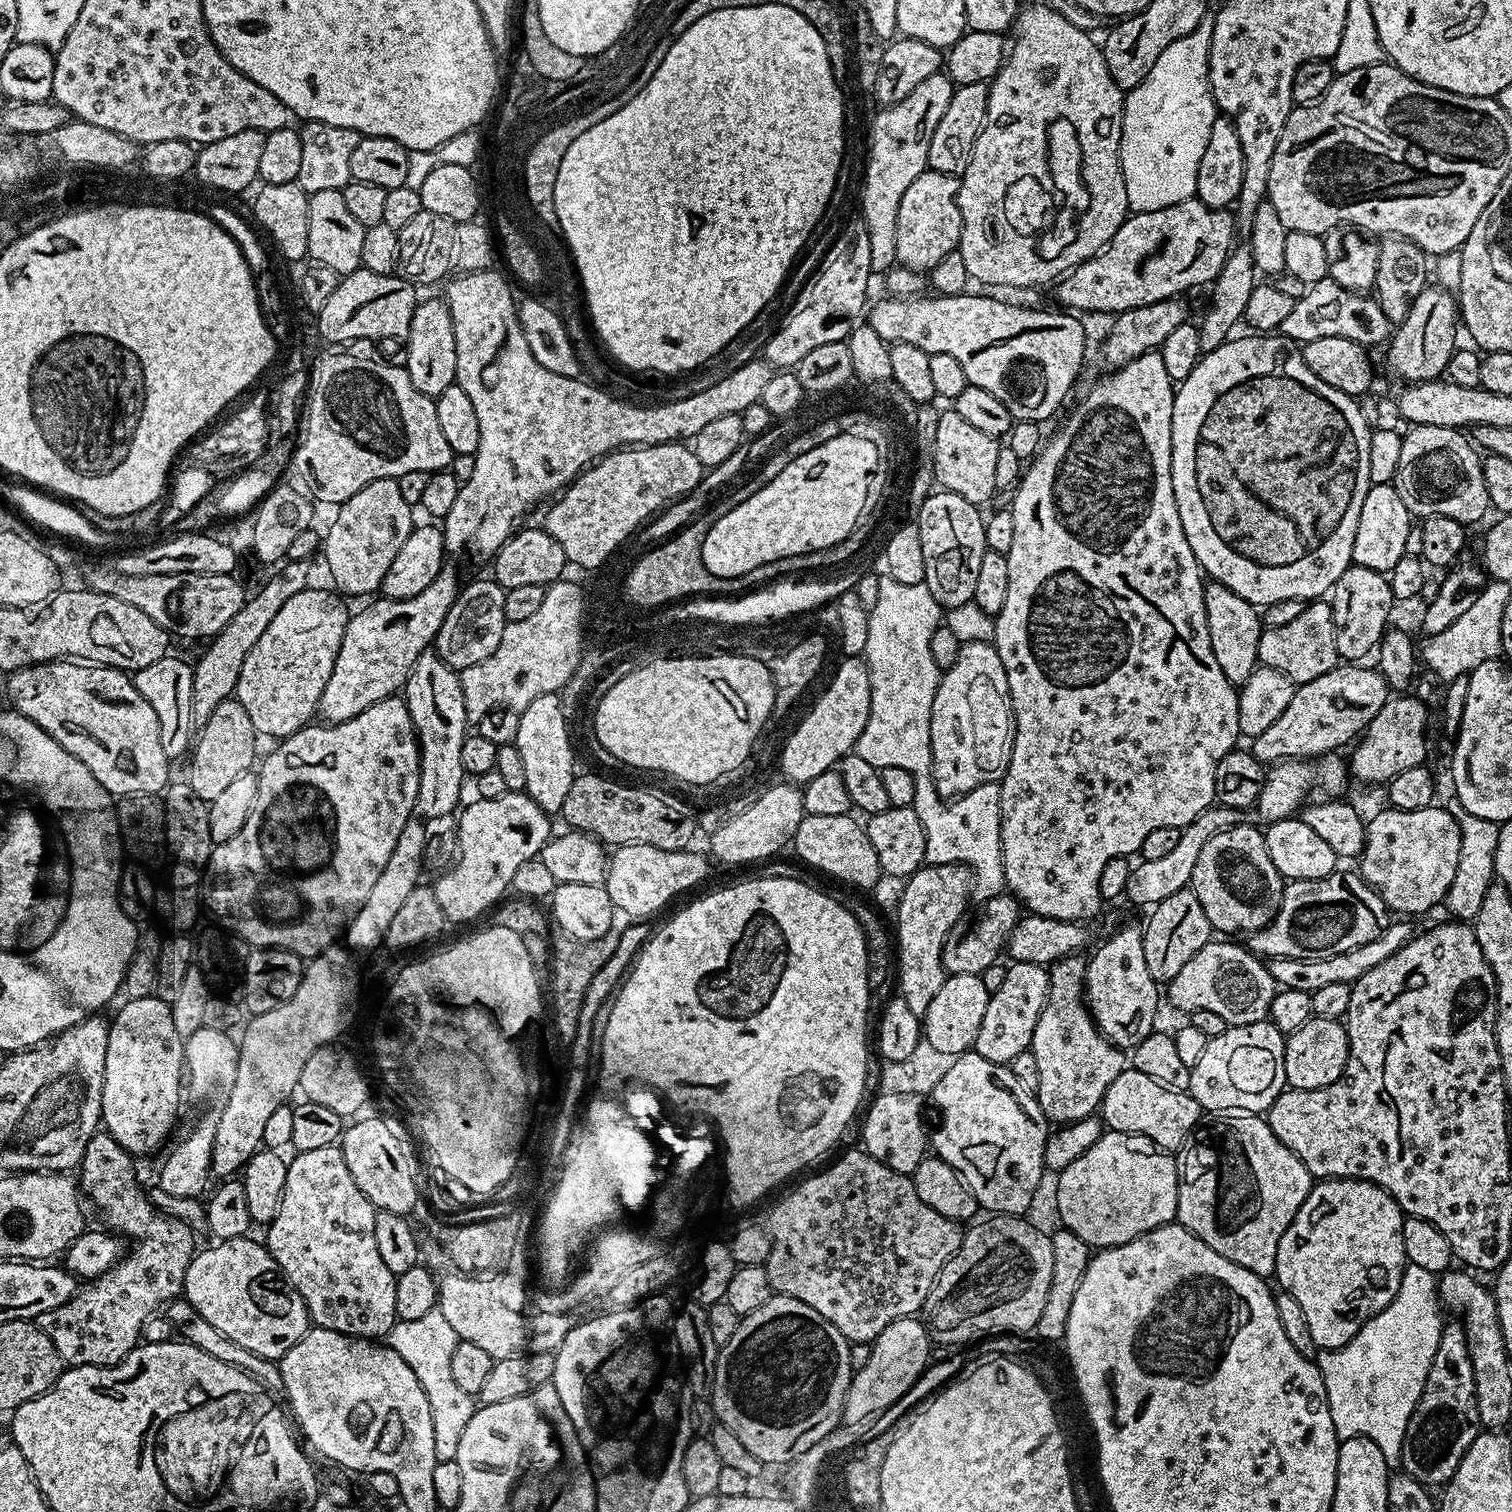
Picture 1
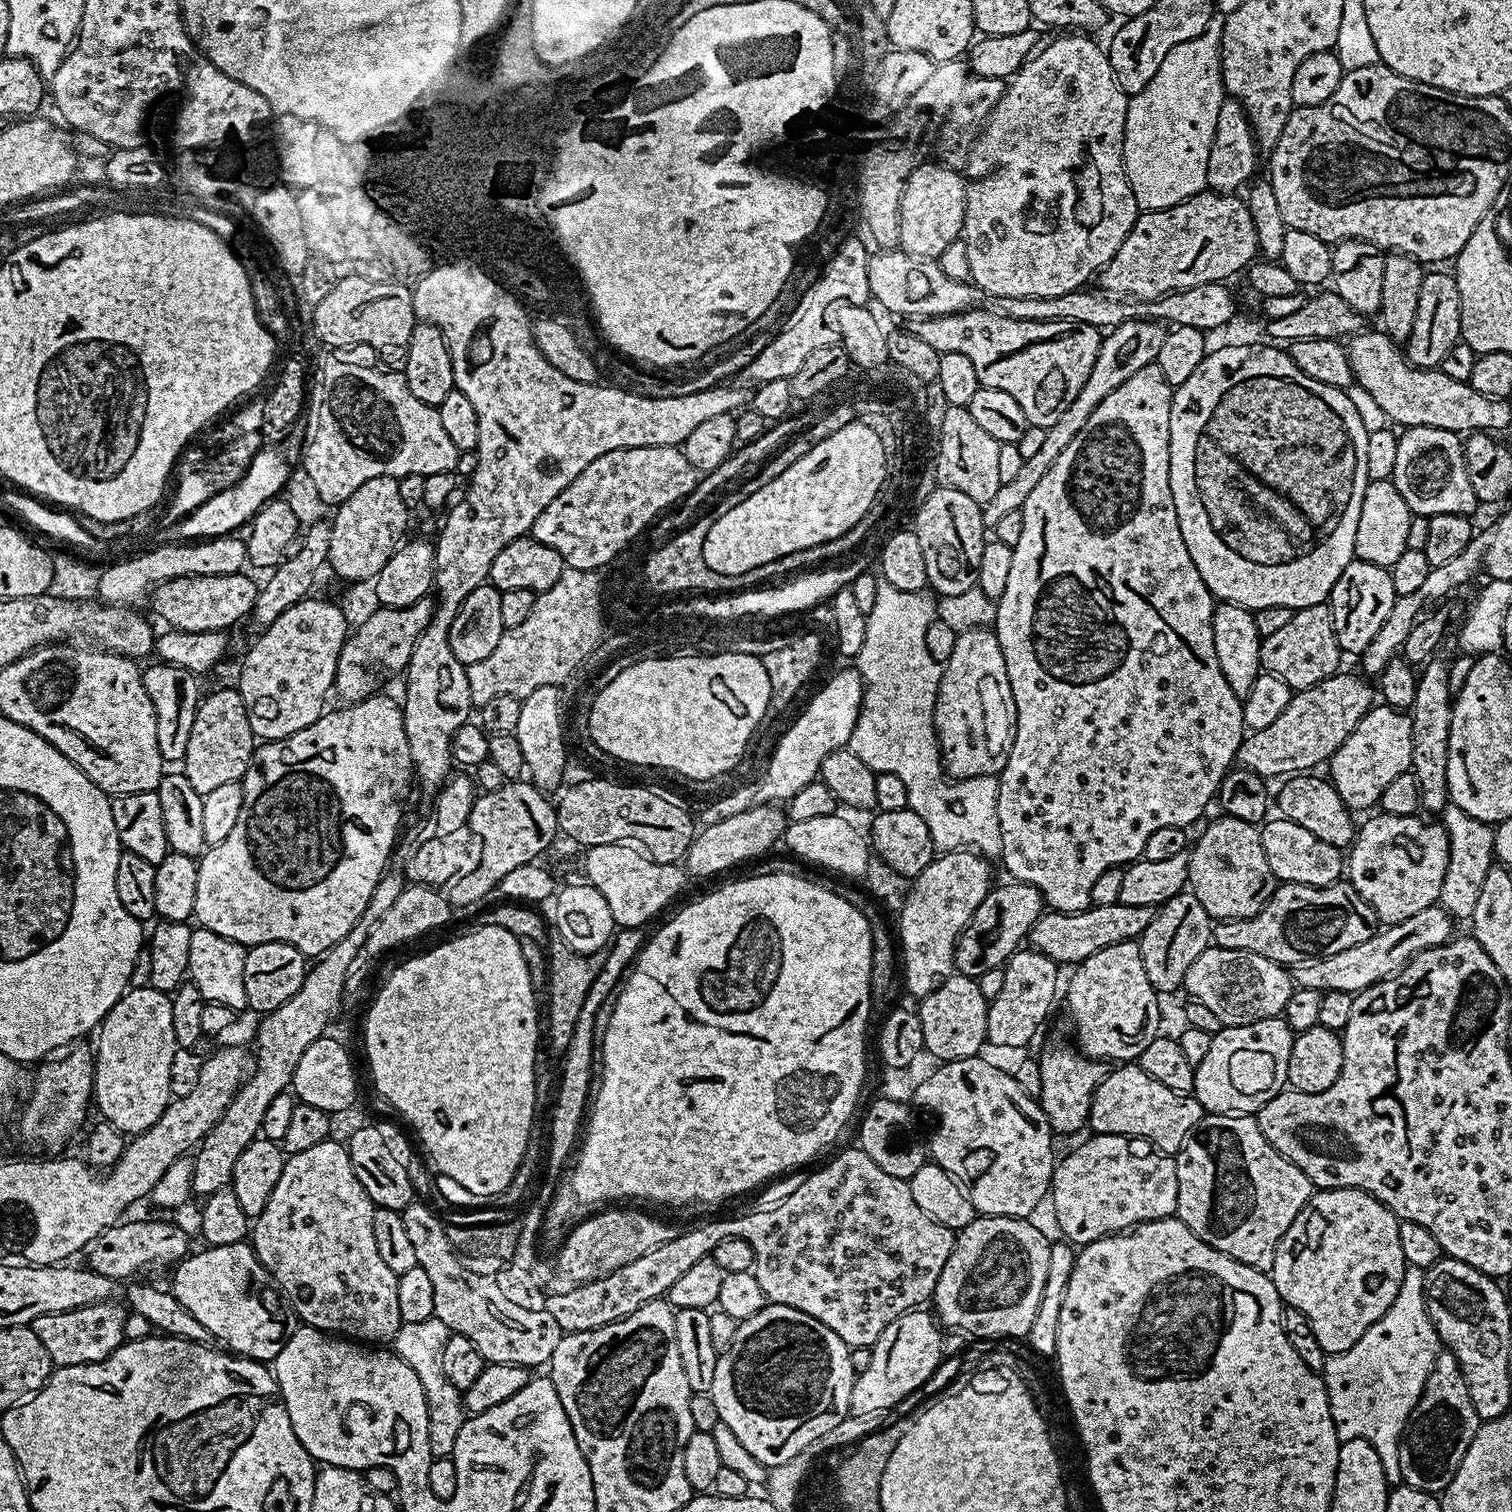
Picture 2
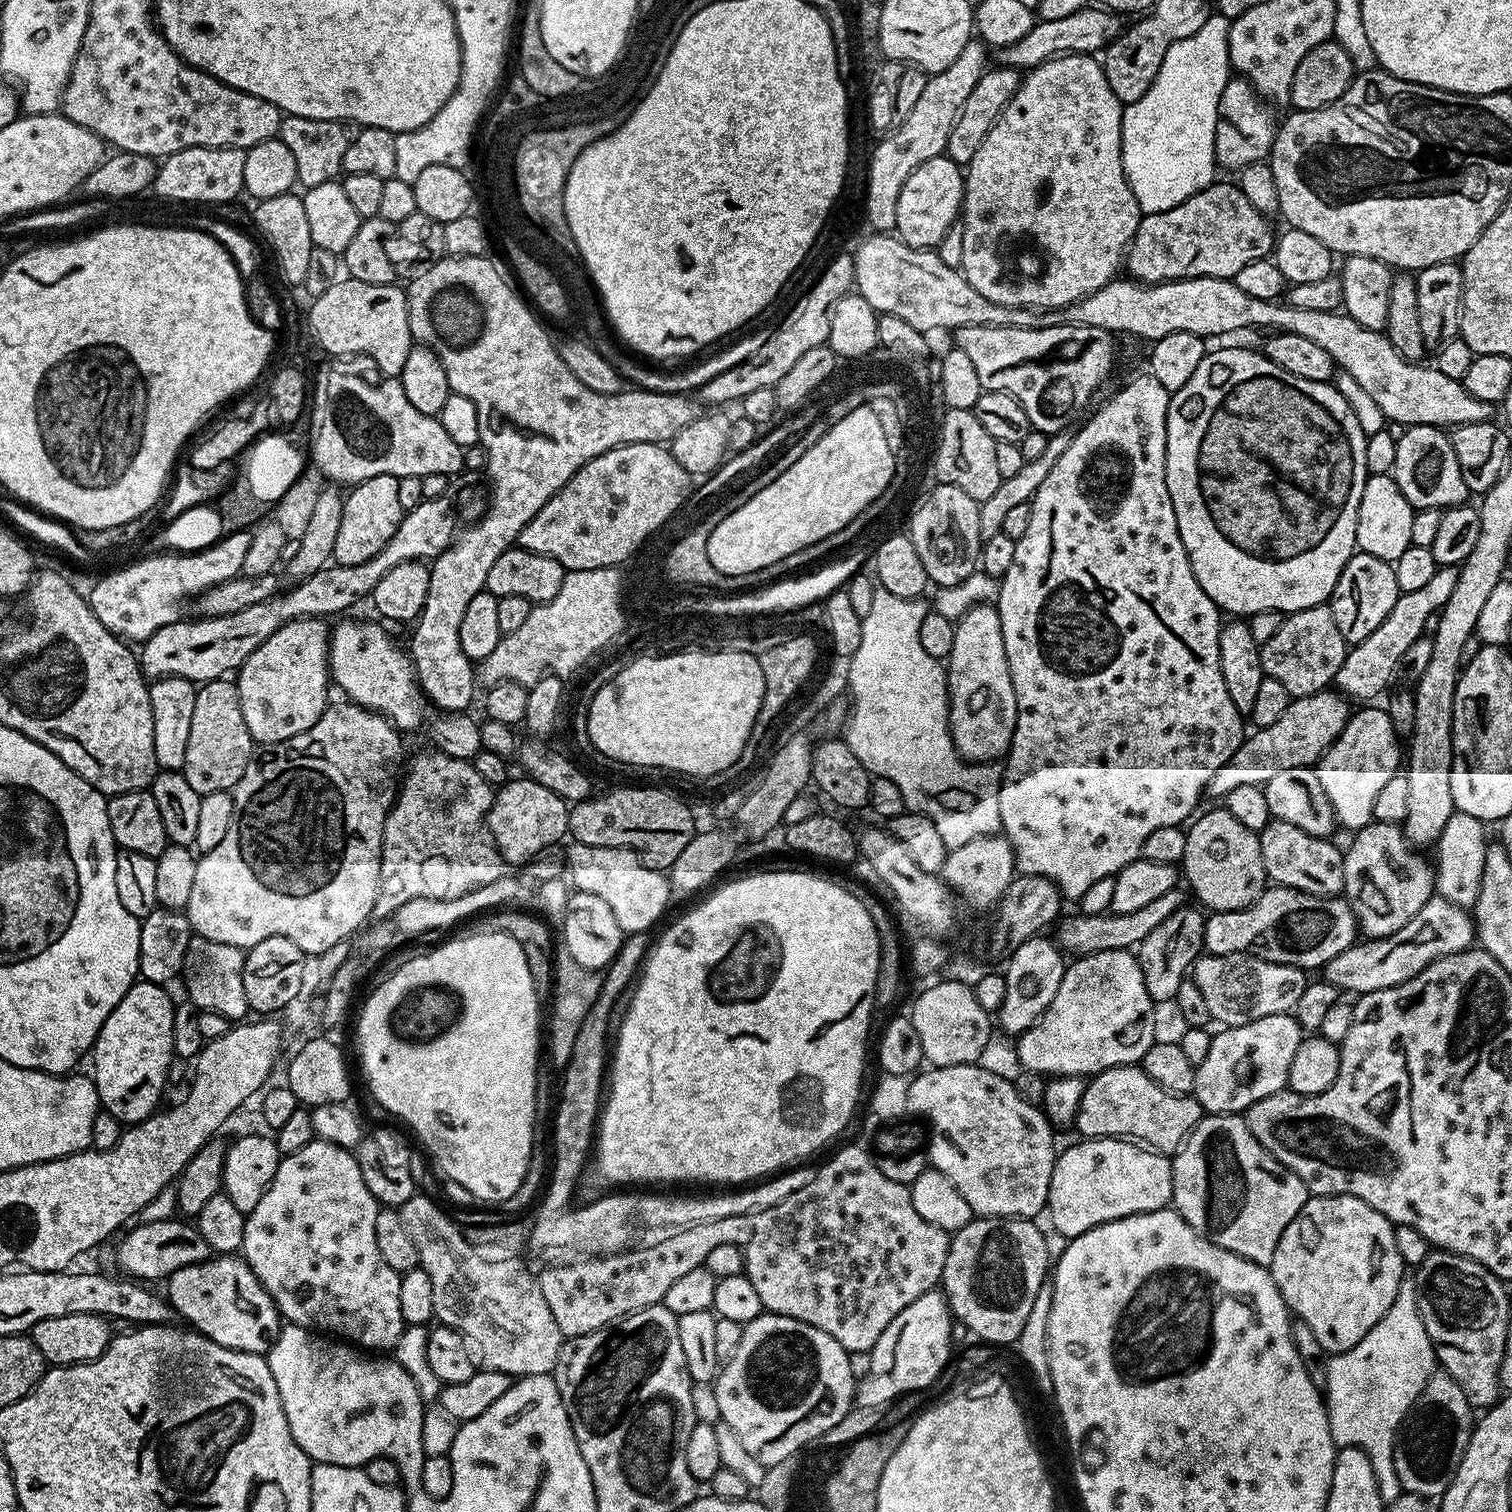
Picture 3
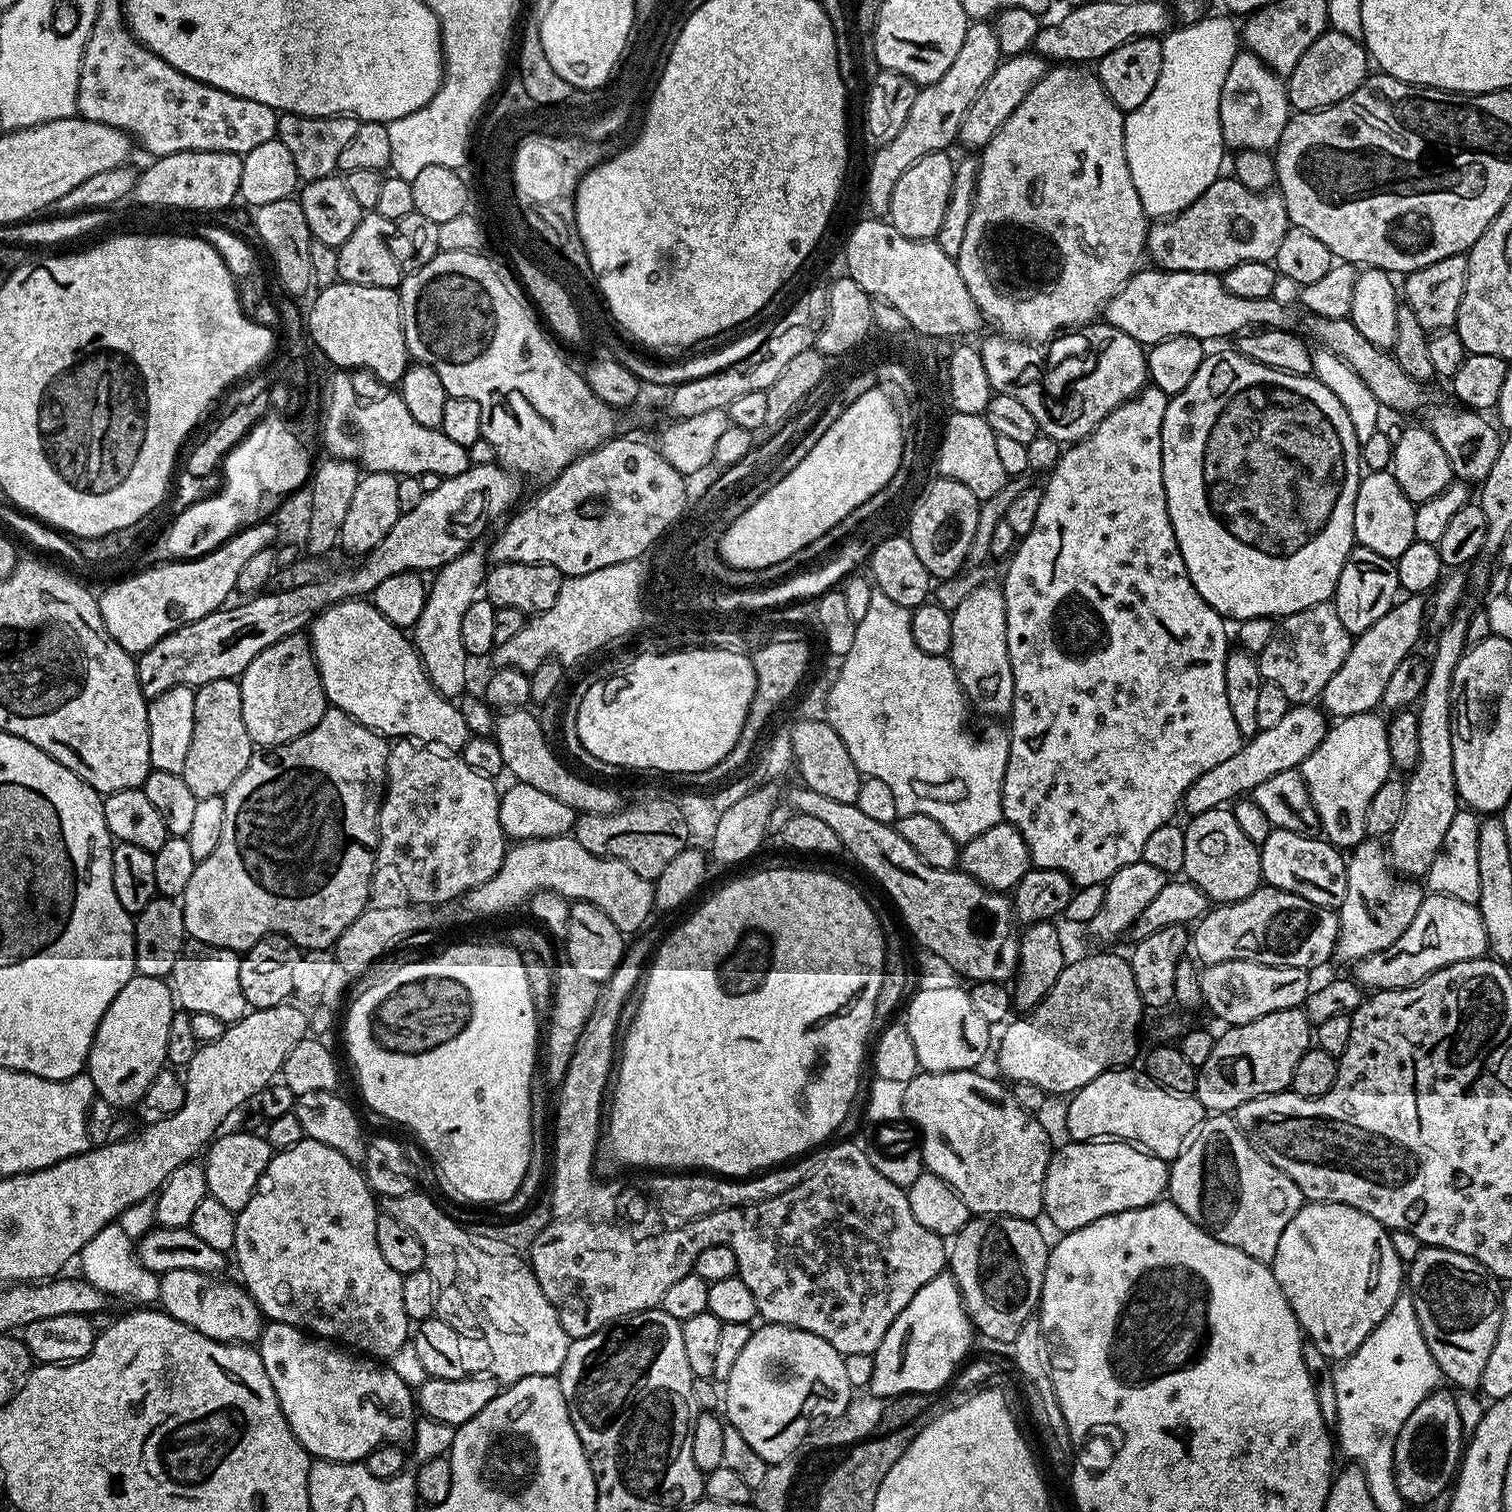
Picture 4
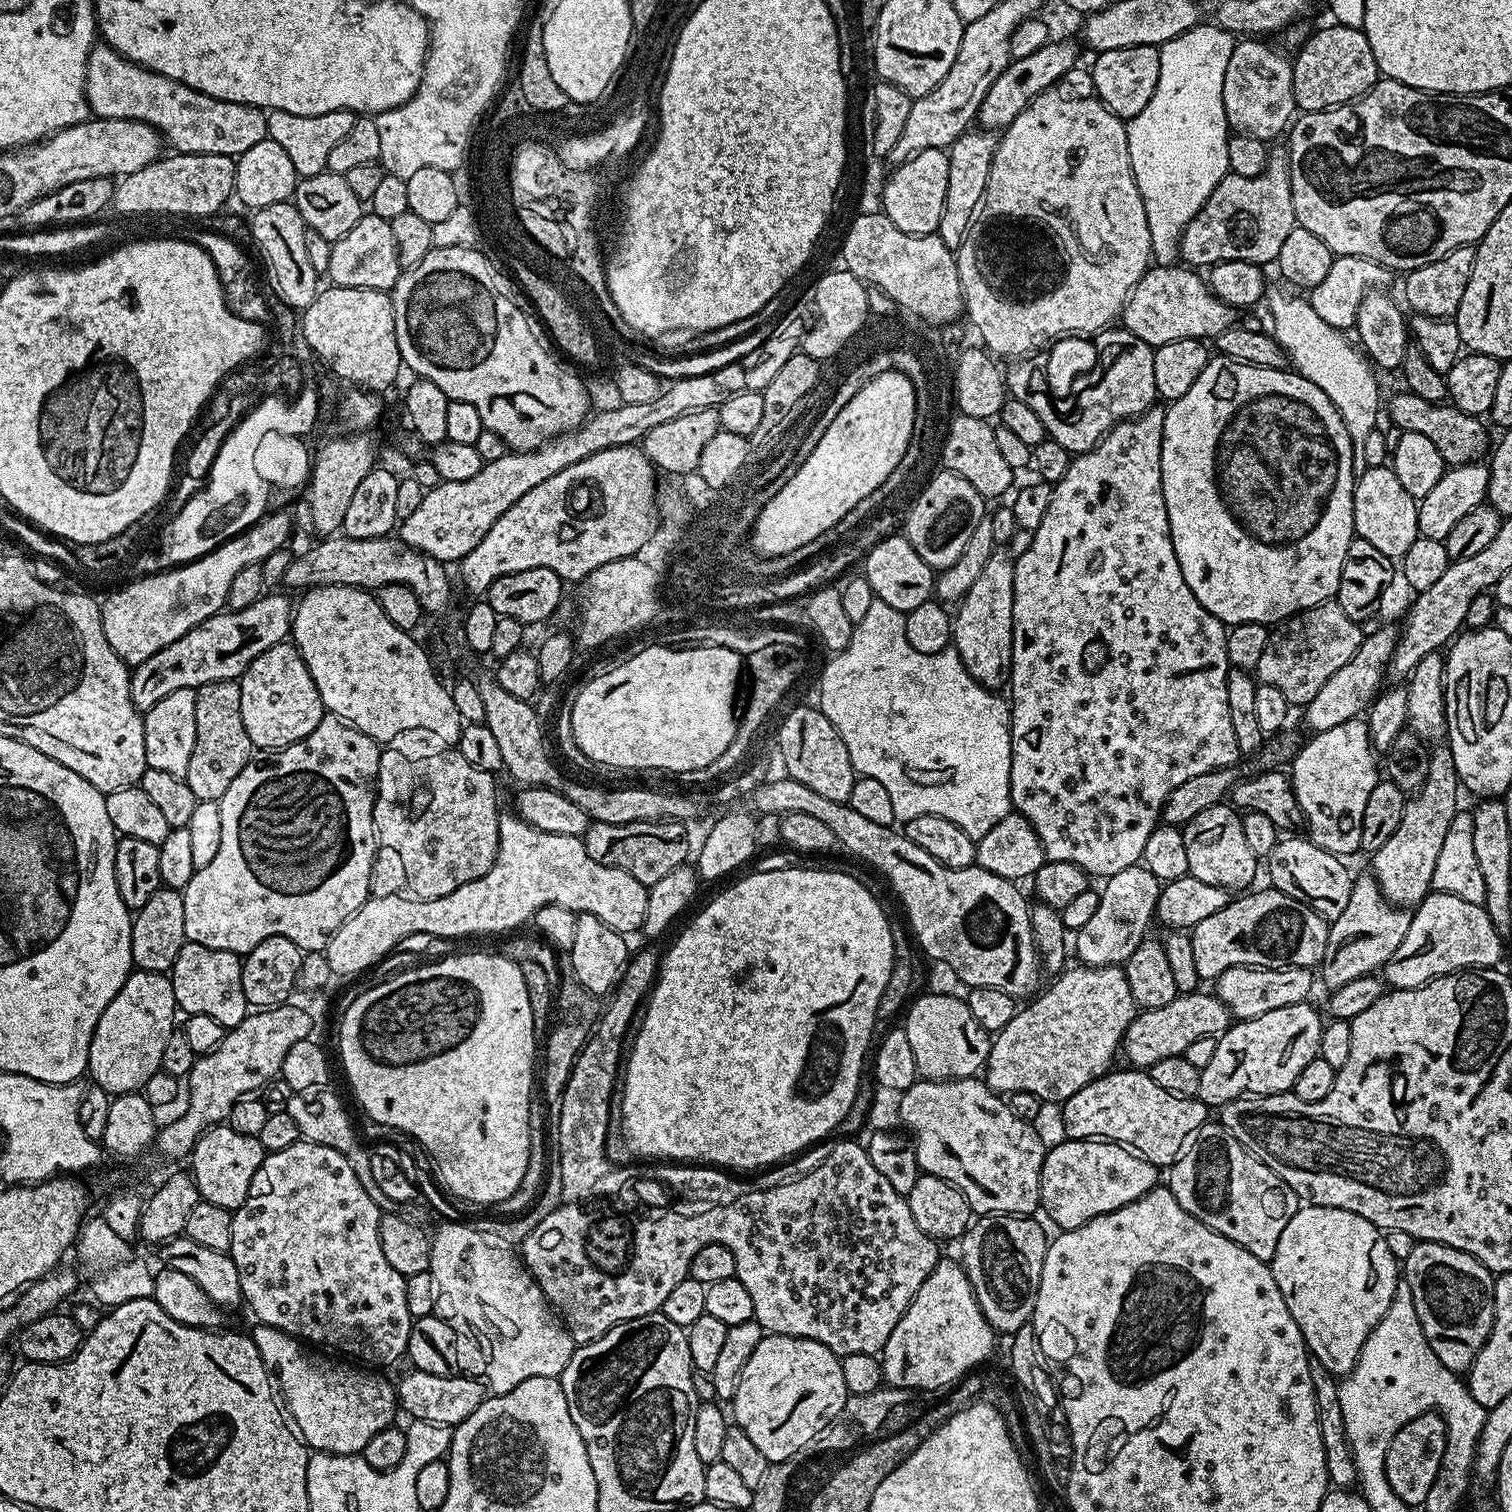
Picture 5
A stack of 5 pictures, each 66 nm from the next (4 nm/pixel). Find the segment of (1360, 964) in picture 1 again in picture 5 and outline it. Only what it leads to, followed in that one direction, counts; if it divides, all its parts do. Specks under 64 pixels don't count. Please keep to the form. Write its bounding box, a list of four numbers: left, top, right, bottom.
[1382,891,1504,989]

